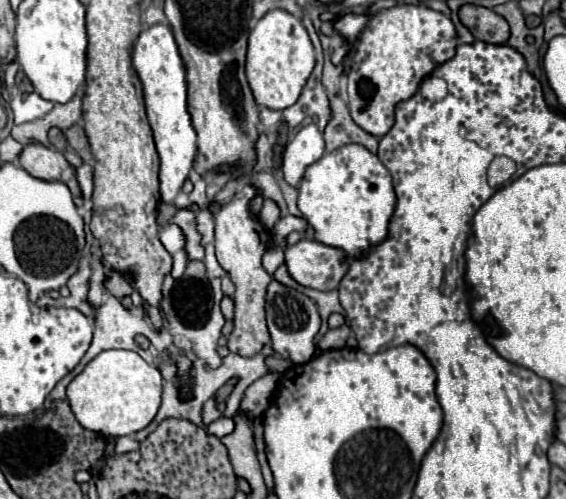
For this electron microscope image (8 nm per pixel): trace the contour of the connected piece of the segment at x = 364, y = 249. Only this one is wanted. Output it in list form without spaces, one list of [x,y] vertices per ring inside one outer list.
[[[343,145],[309,165],[299,183],[299,211],[313,231],[313,239],[345,251],[347,259],[365,257],[373,245],[389,237],[389,217],[395,209],[391,173],[363,145]]]

